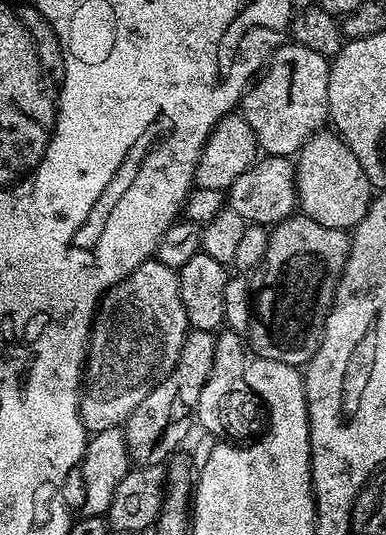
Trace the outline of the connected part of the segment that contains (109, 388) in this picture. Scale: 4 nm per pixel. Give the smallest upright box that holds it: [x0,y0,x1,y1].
[80,257,190,433]

